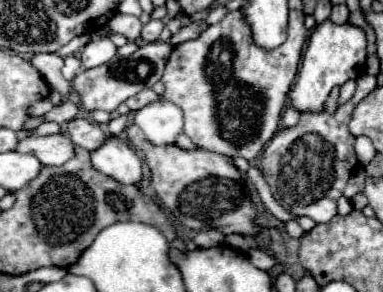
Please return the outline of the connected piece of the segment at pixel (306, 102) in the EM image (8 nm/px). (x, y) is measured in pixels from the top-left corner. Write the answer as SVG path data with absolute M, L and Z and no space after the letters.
M333 21L317 25L303 53L303 65L299 69L297 81L289 91L291 105L301 113L323 111L327 95L335 85L343 85L349 79L357 79L365 71L365 57L367 57L367 41L365 33L359 27L353 27L349 23L335 25Z

